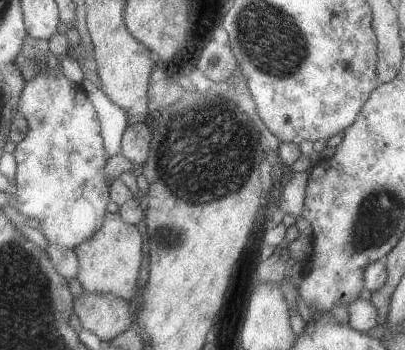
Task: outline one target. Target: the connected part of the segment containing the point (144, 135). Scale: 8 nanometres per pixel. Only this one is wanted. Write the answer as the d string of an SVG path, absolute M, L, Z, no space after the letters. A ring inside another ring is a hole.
M146 122L128 125L122 137L122 154L139 169L149 157L152 141L152 131Z

